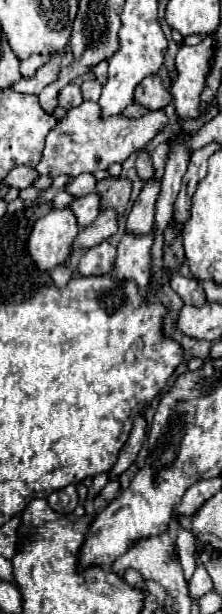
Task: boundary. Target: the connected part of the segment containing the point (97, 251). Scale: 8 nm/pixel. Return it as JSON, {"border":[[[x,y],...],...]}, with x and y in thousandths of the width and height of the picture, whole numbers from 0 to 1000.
{"border":[[[482,393],[410,402],[356,425],[365,448],[482,448],[518,428],[518,402]]]}

